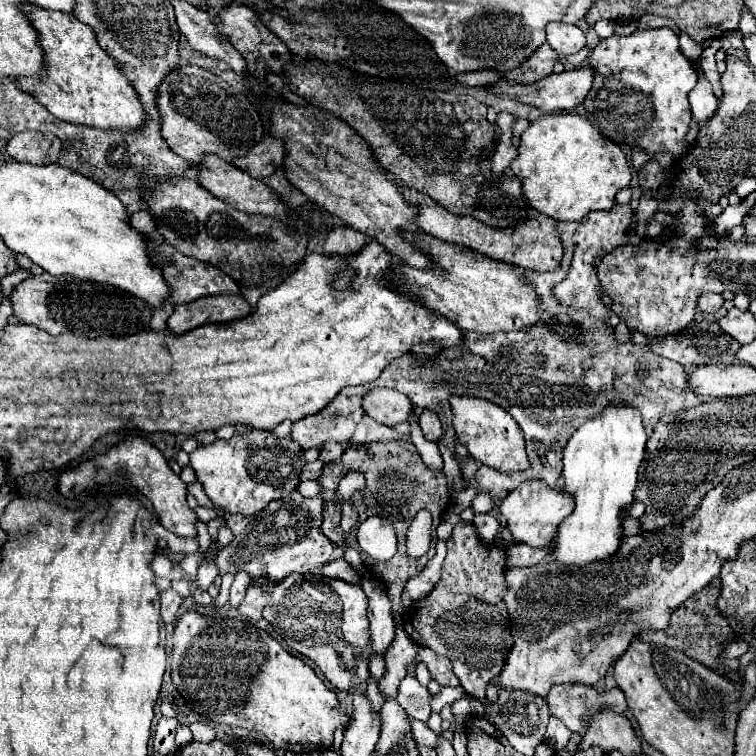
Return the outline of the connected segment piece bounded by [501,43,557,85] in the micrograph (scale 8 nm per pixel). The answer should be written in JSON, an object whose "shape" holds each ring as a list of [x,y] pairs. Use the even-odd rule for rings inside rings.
{"shape":[[[543,43],[541,49],[533,51],[533,57],[525,59],[525,65],[515,67],[513,71],[509,71],[509,75],[501,75],[501,77],[529,85],[529,83],[535,83],[535,81],[551,75],[555,61],[557,61],[557,53],[547,43]]]}

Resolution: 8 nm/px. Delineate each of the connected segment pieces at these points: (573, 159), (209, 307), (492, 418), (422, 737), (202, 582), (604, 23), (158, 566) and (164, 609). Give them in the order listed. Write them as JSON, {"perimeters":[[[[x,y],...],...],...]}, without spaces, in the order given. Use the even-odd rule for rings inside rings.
{"perimeters":[[[[547,113],[535,119],[527,131],[521,135],[519,155],[511,163],[513,173],[523,183],[523,193],[531,207],[535,207],[539,213],[557,219],[557,221],[581,221],[589,211],[605,211],[611,209],[613,197],[617,191],[629,187],[631,181],[631,167],[627,163],[627,155],[623,149],[613,143],[611,139],[605,139],[593,123],[577,113]]],[[[211,295],[177,305],[173,315],[167,319],[167,325],[173,335],[183,335],[205,323],[227,323],[249,313],[251,305],[243,295]]],[[[451,397],[449,405],[453,413],[457,443],[461,443],[475,461],[501,473],[527,471],[531,467],[525,453],[525,437],[521,435],[521,427],[517,427],[517,421],[505,409],[485,399],[473,397]]],[[[411,719],[411,721],[413,721],[413,723],[411,723],[411,731],[413,731],[415,741],[417,741],[419,745],[437,747],[437,743],[439,743],[439,739],[441,739],[441,735],[439,735],[439,733],[435,733],[435,731],[431,731],[427,723],[421,723],[421,721],[417,721],[417,719]]],[[[213,561],[201,563],[201,565],[199,565],[199,571],[197,571],[197,587],[199,587],[199,591],[205,591],[205,589],[215,581],[217,573],[219,573],[219,571],[217,571],[217,567],[215,567]]],[[[599,20],[593,28],[600,39],[607,39],[614,34],[614,22],[609,20]]],[[[157,553],[157,555],[153,557],[153,561],[151,561],[151,569],[153,569],[153,573],[155,573],[157,577],[167,577],[167,579],[183,579],[183,577],[185,577],[179,565],[171,563],[169,557],[159,555],[159,553]]],[[[167,589],[159,595],[159,601],[161,601],[161,617],[163,617],[163,623],[165,625],[171,625],[175,623],[177,619],[177,611],[183,603],[183,597],[179,597],[173,589]]]]}

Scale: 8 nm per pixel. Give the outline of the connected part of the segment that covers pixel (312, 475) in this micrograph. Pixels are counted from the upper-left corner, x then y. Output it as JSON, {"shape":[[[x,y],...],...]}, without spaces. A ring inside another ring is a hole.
{"shape":[[[315,461],[315,463],[307,463],[303,469],[301,469],[301,475],[299,475],[299,481],[307,481],[307,479],[317,479],[321,475],[321,469],[323,469],[325,463],[321,461]]]}

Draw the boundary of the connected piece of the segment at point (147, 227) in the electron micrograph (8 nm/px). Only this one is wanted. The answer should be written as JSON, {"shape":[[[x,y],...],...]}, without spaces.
{"shape":[[[143,209],[139,213],[133,213],[131,215],[131,225],[135,227],[135,231],[143,233],[143,235],[153,235],[155,233],[155,219],[153,219],[153,213],[149,209]]]}

